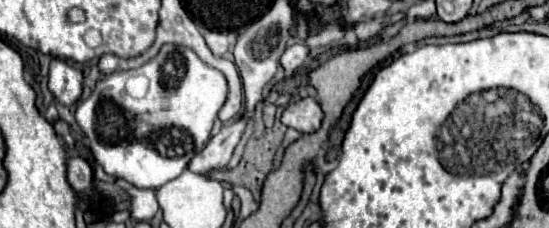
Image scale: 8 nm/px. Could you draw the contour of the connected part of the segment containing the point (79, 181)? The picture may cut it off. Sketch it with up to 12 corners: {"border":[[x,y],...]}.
{"border":[[80,156],[68,160],[66,176],[76,192],[94,180],[92,166]]}

